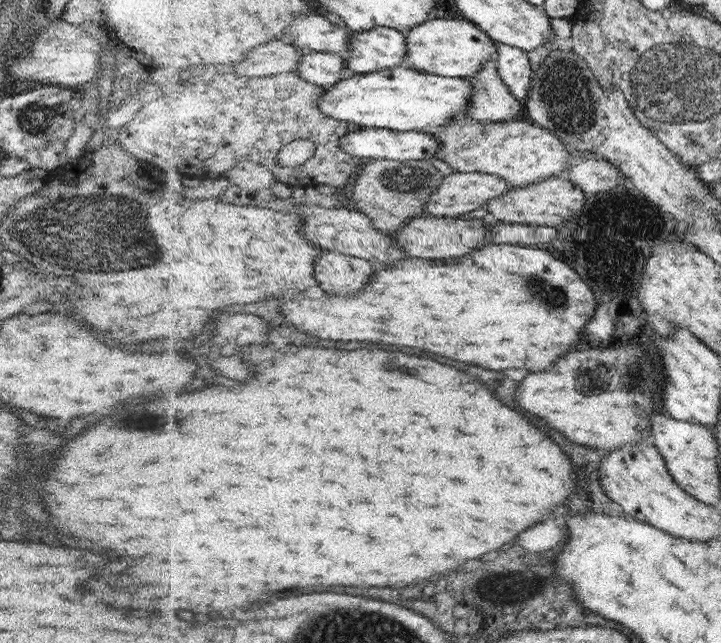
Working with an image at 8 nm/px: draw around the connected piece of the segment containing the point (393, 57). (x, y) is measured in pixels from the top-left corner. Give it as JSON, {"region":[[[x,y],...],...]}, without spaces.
{"region":[[[388,26],[354,32],[350,50],[343,55],[354,74],[393,69],[406,64],[408,36]]]}

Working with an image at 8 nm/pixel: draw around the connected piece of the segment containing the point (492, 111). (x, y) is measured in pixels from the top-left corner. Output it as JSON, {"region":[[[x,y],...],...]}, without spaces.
{"region":[[[495,61],[483,62],[481,69],[474,75],[466,76],[472,82],[472,96],[466,117],[477,121],[512,121],[520,112],[520,102],[510,93],[509,86],[501,78]]]}

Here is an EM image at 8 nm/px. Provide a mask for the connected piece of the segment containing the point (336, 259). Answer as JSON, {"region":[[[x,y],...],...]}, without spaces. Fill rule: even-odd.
{"region":[[[324,250],[316,257],[314,267],[320,287],[336,294],[352,294],[366,287],[370,280],[375,279],[377,263],[348,256],[340,252]]]}

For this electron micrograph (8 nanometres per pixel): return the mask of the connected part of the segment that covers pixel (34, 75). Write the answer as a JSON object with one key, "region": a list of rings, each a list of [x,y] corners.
{"region":[[[52,20],[45,29],[40,29],[34,36],[26,56],[22,58],[10,58],[7,90],[18,81],[41,82],[43,85],[63,85],[74,88],[83,85],[100,75],[100,42],[82,30],[81,25],[70,24],[63,20]]]}

